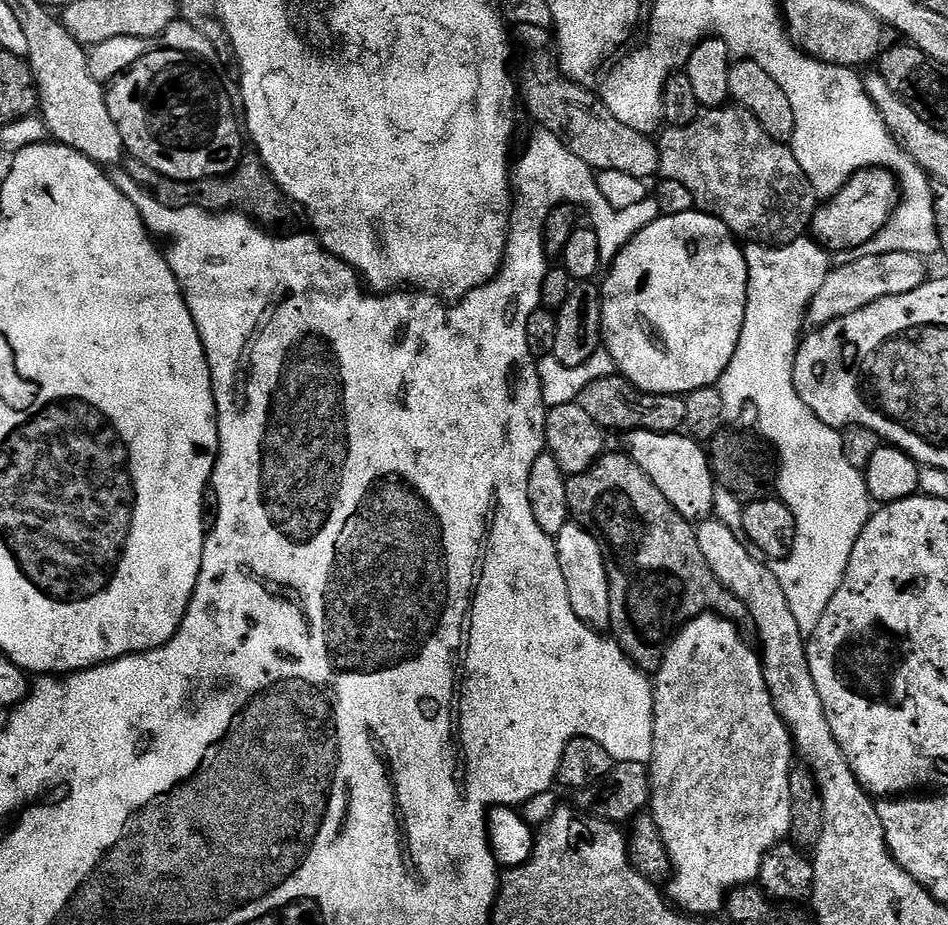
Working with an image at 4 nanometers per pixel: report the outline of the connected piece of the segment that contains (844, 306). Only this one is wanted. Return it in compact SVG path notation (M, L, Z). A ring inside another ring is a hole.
M886 253L861 258L842 269L832 268L826 282L822 282L822 290L818 290L810 302L807 323L812 326L829 324L838 318L846 318L846 314L854 314L854 310L870 306L870 302L918 290L918 286L925 284L930 276L924 264L927 264L925 257L914 253Z

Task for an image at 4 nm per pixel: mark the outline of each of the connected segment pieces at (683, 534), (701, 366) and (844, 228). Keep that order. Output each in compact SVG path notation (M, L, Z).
M605 451L585 472L567 477L567 482L566 498L571 519L583 526L602 546L602 558L606 562L606 574L610 582L611 635L641 672L659 672L660 663L664 660L665 645L696 616L721 616L735 626L748 644L757 643L754 618L750 618L746 602L726 590L726 586L718 582L714 570L706 566L693 521L674 510L666 494L662 494L662 490L658 490L658 486L646 478L643 470L628 455L623 451Z
M699 210L673 216L659 215L625 245L616 256L612 267L607 269L605 276L608 277L605 278L604 284L602 283L600 334L603 347L610 354L610 358L614 358L619 375L625 376L635 388L663 396L679 396L699 388L719 385L721 374L726 370L726 366L730 366L730 358L734 358L734 354L740 349L738 338L742 334L742 322L746 318L748 297L748 263L744 257L744 248L721 220Z
M863 168L856 172L838 190L838 194L828 196L812 215L811 235L817 244L829 253L854 250L870 242L887 226L893 209L900 203L901 190L895 176L886 168Z

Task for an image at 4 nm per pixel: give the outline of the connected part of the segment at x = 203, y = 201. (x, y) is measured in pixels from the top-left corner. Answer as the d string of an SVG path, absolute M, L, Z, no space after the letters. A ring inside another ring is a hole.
M251 158L241 159L240 165L236 167L235 172L226 176L215 176L209 180L171 180L162 174L158 174L154 170L150 170L150 166L146 166L142 162L129 159L126 164L126 170L130 174L130 178L134 178L134 182L138 182L141 188L146 189L155 200L162 202L162 206L167 208L195 208L199 207L204 212L231 212L239 210L243 215L253 219L261 228L271 230L273 233L280 234L292 224L293 205L287 196L283 195L280 188L272 181L272 176L264 169L259 159Z

